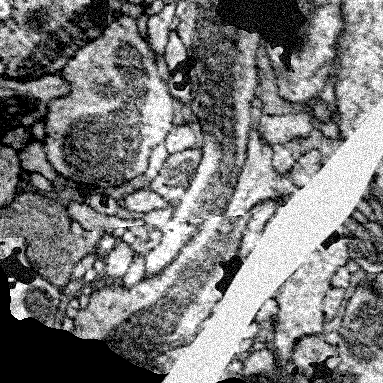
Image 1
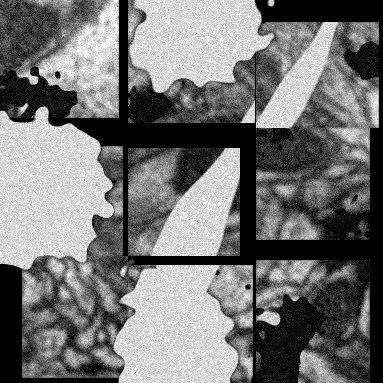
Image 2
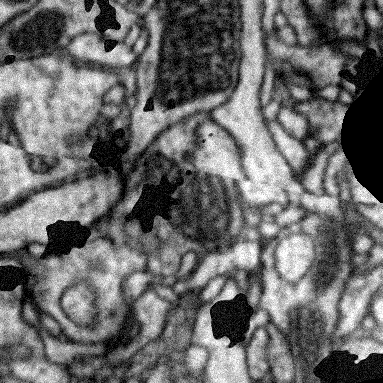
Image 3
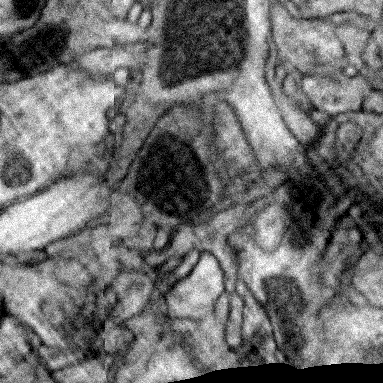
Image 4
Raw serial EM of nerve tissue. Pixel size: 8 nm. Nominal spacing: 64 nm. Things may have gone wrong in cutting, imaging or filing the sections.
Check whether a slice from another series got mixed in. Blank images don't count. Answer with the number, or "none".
1

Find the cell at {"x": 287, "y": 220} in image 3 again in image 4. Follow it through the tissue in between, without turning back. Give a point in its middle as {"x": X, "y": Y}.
{"x": 276, "y": 177}

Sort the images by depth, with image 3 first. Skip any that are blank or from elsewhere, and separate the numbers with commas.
3, 4, 2

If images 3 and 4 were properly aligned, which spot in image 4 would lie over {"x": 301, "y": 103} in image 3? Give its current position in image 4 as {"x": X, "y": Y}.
{"x": 305, "y": 76}

